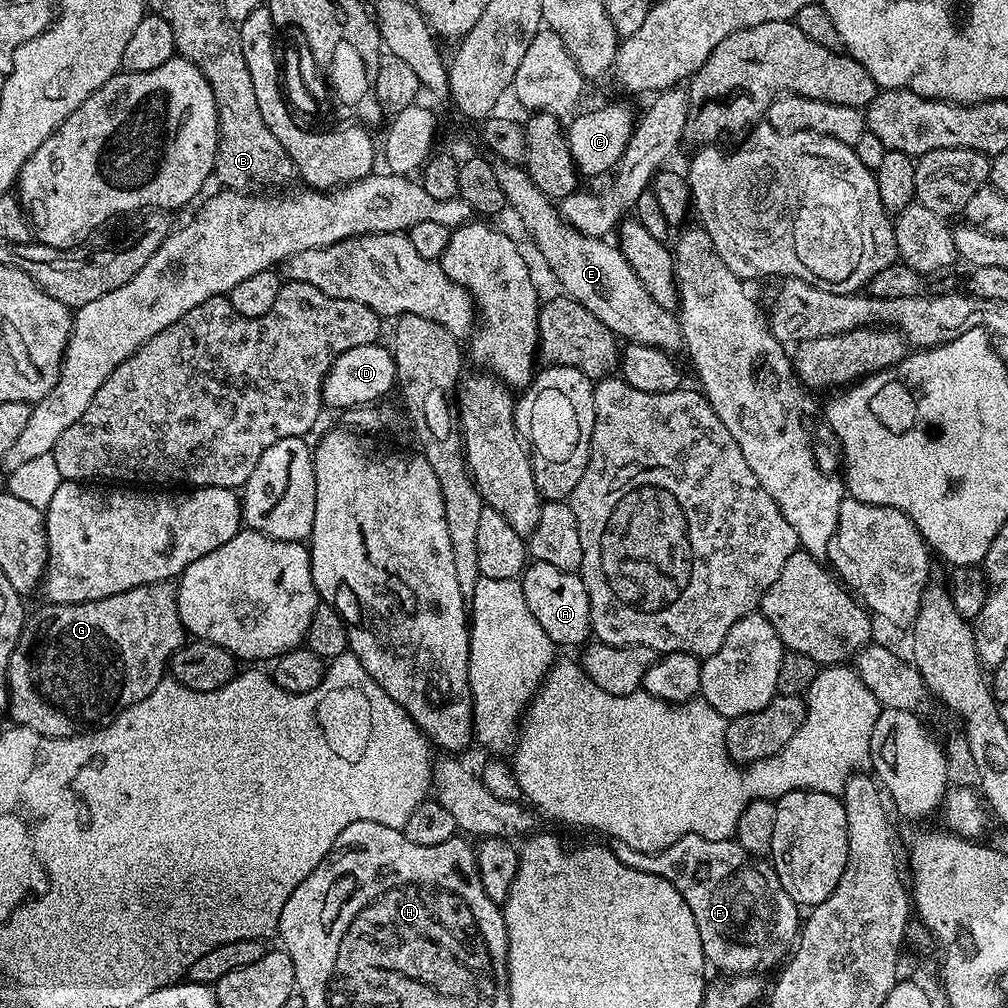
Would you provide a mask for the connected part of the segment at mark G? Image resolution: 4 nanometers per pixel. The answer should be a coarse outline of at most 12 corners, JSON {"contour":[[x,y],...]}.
{"contour":[[171,583],[24,621],[8,716],[104,728],[186,643]]}

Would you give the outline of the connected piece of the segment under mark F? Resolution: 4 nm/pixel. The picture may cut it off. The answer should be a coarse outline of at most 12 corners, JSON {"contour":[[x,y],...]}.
{"contour":[[698,834],[616,857],[686,898],[705,961],[756,974],[802,912],[767,859]]}

